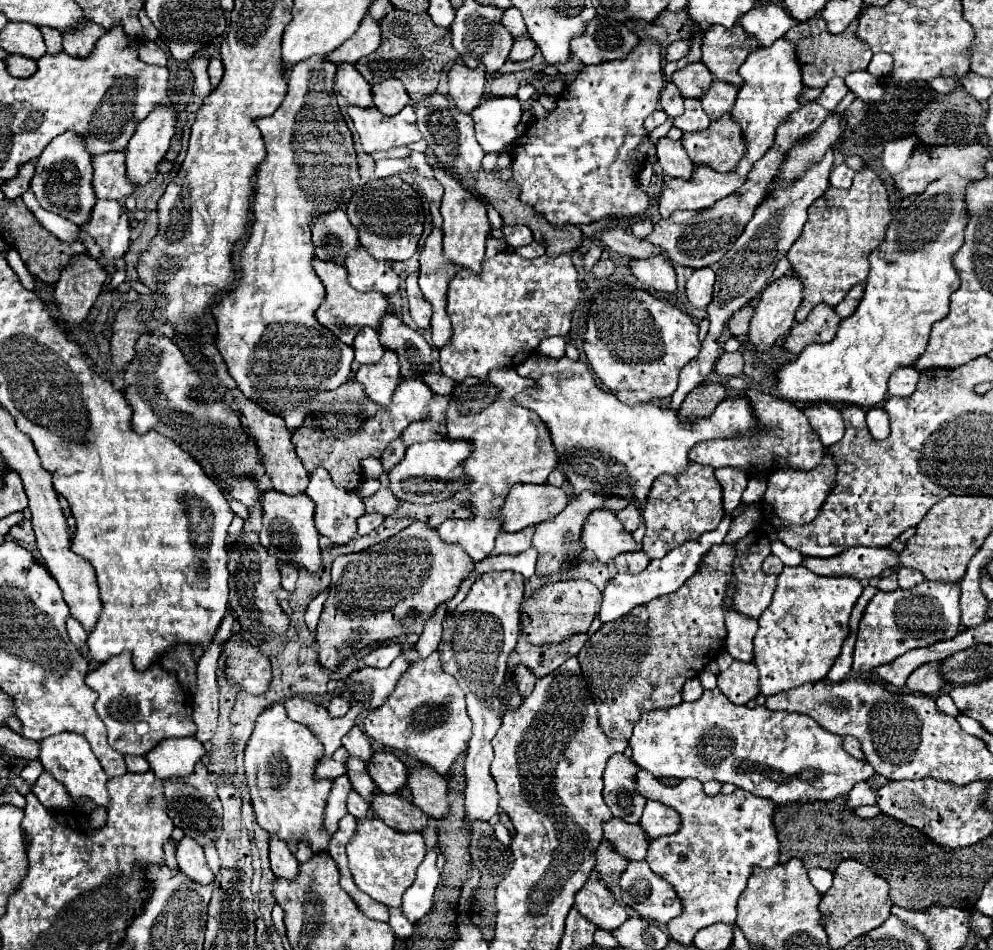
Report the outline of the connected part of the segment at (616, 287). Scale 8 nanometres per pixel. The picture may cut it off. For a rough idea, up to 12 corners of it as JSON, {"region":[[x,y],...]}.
{"region":[[610,281],[584,355],[626,405],[670,397],[700,353],[672,301]]}

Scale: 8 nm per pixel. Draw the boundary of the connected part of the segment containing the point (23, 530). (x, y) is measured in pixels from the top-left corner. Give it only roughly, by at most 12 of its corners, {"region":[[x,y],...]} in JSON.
{"region":[[30,521],[14,525],[8,537],[24,545],[34,543]]}

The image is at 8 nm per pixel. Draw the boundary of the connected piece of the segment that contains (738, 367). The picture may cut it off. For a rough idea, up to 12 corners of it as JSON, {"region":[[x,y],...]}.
{"region":[[722,353],[716,373],[722,377],[742,375],[742,353]]}

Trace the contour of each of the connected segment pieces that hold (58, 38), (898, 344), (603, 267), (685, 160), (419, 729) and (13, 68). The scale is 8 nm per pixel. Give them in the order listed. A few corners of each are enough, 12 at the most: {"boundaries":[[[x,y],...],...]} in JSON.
{"boundaries":[[[42,27],[48,53],[60,53],[62,33]],[[972,179],[898,211],[856,313],[782,367],[796,403],[884,401],[960,287]],[[600,259],[592,273],[596,277],[608,277],[614,271],[610,259]],[[656,141],[656,157],[670,177],[688,179],[696,169],[682,141]],[[438,651],[408,669],[364,731],[444,775],[472,737]],[[8,55],[4,65],[12,77],[36,73],[36,61],[24,55]]]}

